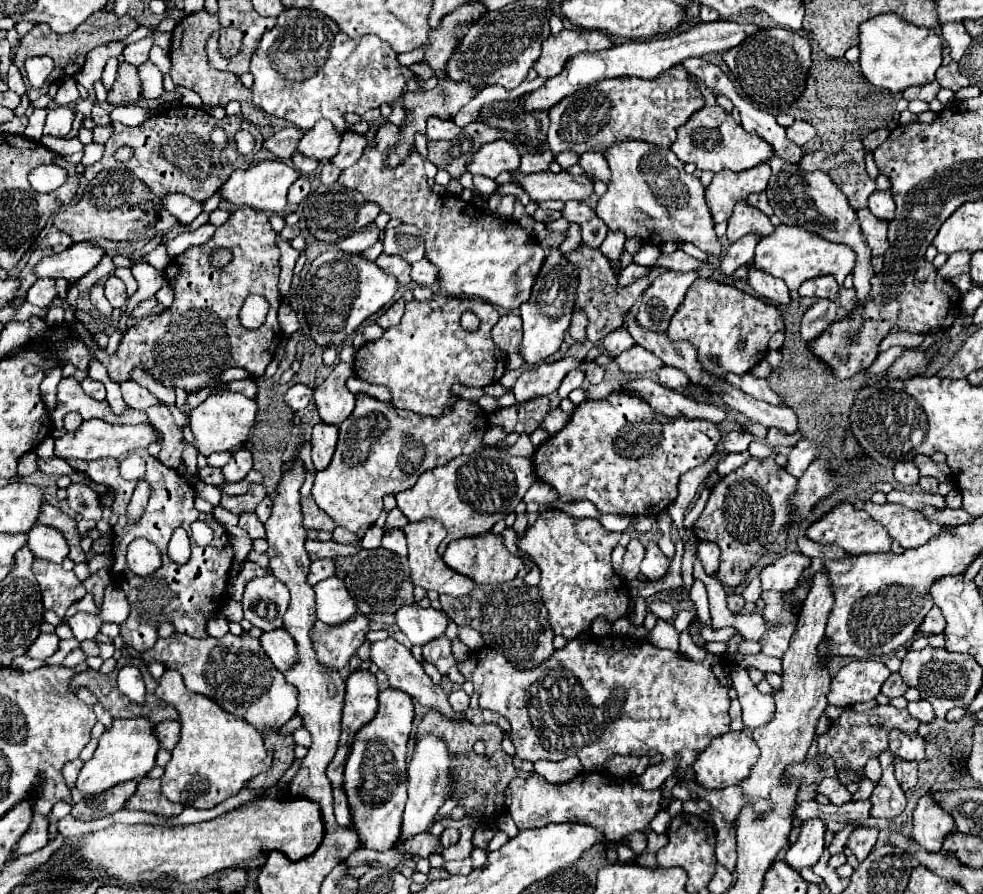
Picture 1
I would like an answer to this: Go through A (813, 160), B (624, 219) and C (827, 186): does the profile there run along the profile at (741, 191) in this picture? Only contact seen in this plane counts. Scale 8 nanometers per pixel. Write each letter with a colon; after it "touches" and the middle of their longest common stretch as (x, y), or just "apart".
A: apart
B: touches (708, 206)
C: touches (769, 175)

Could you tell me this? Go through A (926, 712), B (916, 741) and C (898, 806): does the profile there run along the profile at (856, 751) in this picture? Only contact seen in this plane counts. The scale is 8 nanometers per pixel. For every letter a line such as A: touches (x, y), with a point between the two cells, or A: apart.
A: touches (913, 717)
B: touches (902, 731)
C: touches (872, 790)

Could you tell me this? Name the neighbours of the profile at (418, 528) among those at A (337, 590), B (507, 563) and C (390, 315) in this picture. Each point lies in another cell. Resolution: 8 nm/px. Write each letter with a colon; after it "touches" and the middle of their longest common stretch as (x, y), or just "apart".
A: apart
B: touches (456, 571)
C: apart

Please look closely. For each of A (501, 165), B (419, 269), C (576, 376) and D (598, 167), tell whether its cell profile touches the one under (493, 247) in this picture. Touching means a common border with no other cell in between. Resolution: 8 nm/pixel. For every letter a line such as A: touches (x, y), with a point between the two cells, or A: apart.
A: apart
B: touches (435, 267)
C: apart
D: apart

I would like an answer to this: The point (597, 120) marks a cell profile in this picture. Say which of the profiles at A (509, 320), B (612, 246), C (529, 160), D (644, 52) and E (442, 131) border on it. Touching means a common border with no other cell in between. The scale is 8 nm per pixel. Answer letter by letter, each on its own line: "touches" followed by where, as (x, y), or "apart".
A: apart
B: apart
C: touches (551, 150)
D: touches (613, 77)
E: apart

